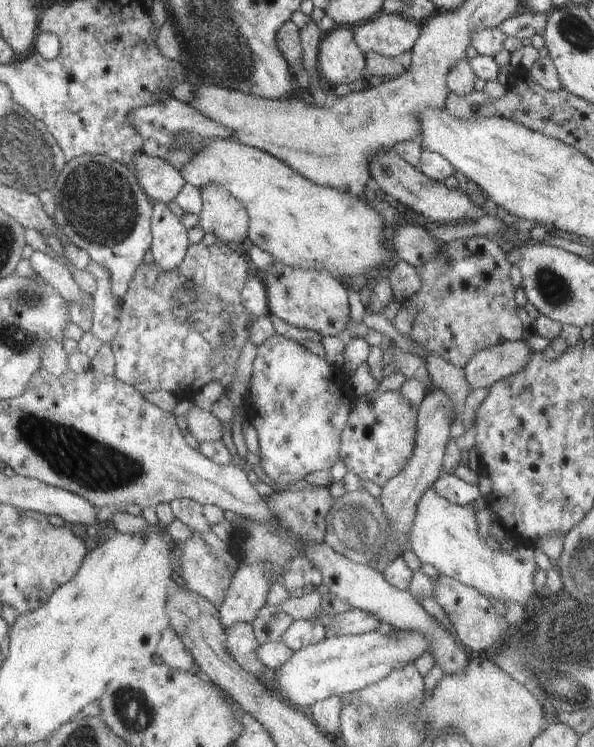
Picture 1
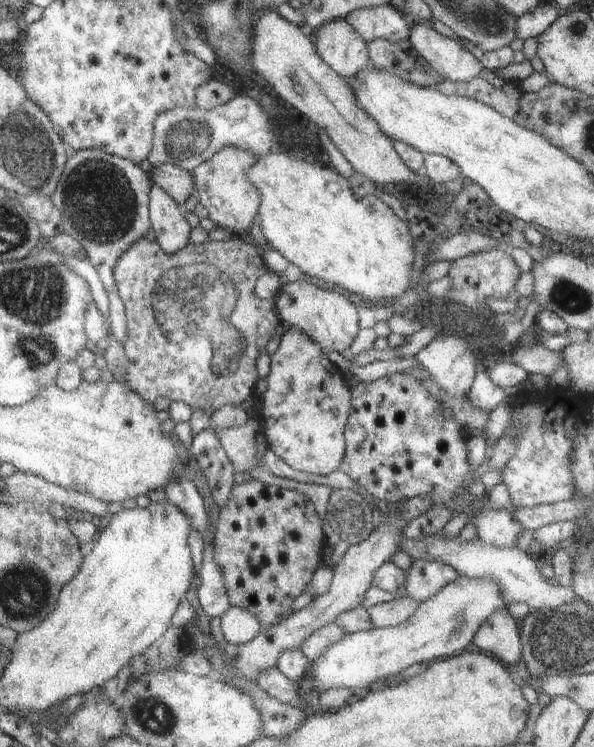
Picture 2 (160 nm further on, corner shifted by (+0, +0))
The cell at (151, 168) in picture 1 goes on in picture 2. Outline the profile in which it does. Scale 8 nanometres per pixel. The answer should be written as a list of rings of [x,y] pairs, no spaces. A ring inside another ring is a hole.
[[[172,163],[160,164],[150,175],[152,184],[163,188],[181,207],[195,192],[193,175]]]

